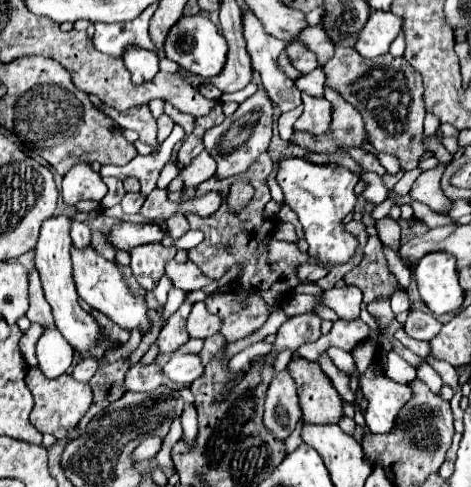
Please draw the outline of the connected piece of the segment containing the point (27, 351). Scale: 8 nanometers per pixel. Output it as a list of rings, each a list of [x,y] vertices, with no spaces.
[[[30,323],[28,331],[24,331],[22,339],[20,339],[20,351],[22,351],[22,357],[24,361],[30,365],[30,367],[36,367],[36,355],[34,355],[34,345],[36,341],[40,339],[42,331],[46,331],[46,327],[42,327],[40,323]]]

